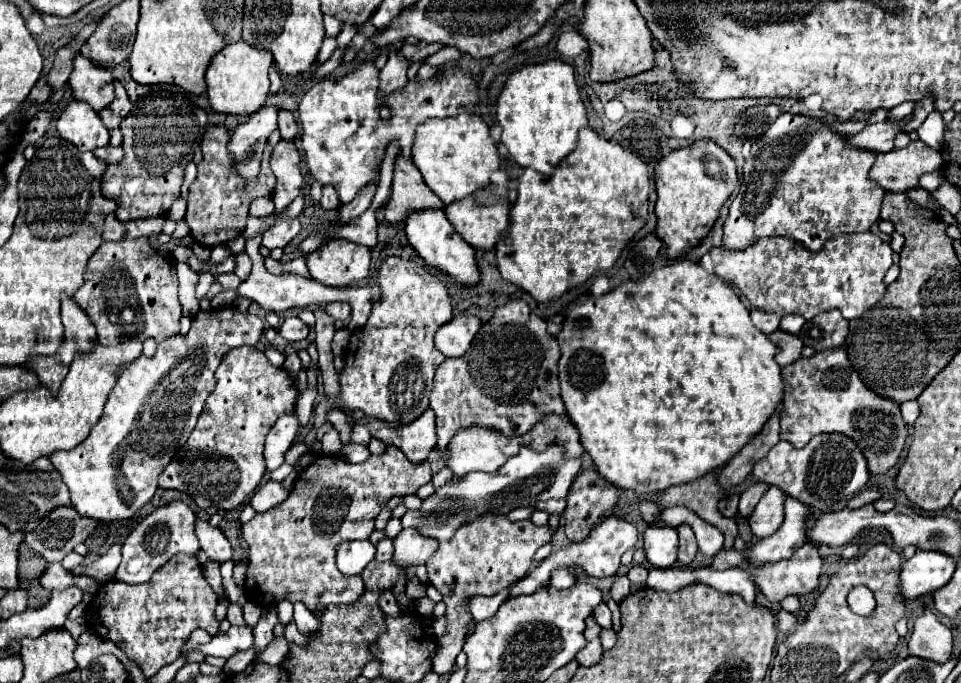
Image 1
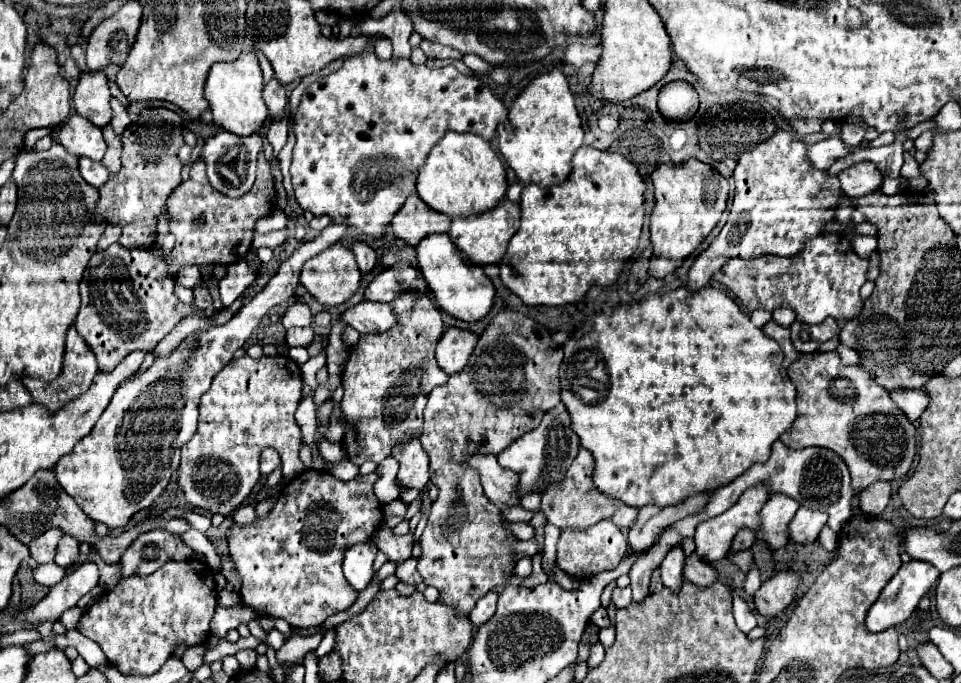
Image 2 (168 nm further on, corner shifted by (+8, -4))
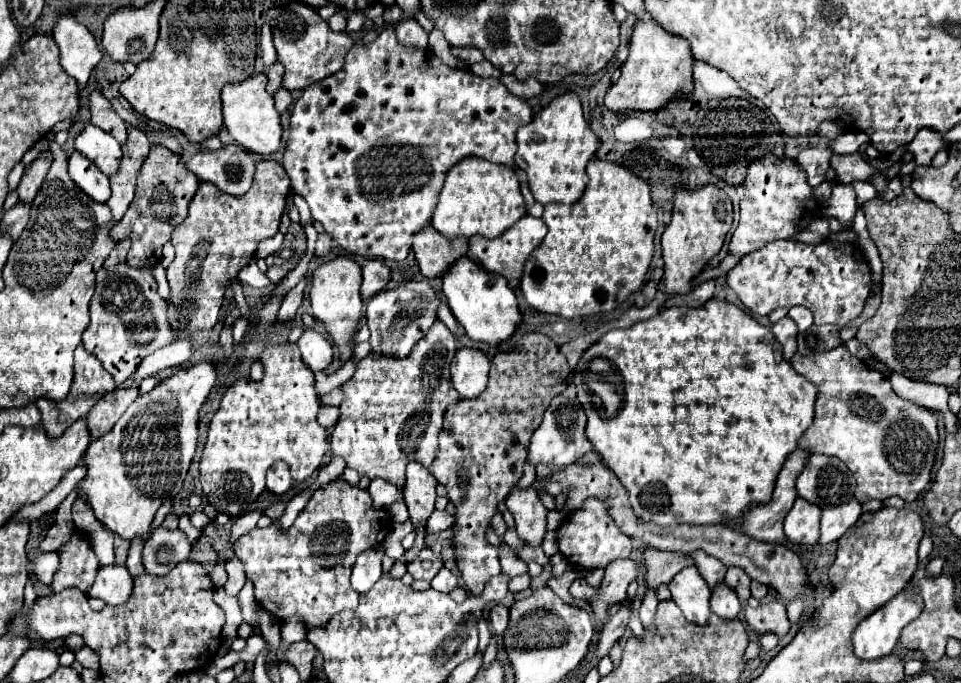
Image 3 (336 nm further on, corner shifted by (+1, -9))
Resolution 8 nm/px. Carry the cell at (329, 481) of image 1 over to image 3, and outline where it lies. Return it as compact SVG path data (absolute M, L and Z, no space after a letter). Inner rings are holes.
M333 481L313 493L287 531L279 527L279 519L273 519L269 527L255 527L241 535L233 549L245 567L247 579L255 585L257 603L279 621L299 615L305 627L311 629L327 625L335 613L359 605L359 593L349 583L351 565L355 565L359 553L371 549L371 545L381 545L391 527L389 511L375 509L367 489Z

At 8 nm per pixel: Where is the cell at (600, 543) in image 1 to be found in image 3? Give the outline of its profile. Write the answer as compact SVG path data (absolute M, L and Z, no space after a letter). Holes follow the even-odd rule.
M589 499L581 511L565 519L565 523L557 531L557 543L569 565L583 571L605 569L611 561L627 559L631 555L631 539L617 529L617 525L607 513L607 505L597 499Z

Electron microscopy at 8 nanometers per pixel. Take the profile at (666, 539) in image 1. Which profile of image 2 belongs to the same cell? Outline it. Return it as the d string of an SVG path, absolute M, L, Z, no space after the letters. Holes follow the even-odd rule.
M674 548L668 552L668 556L664 558L660 572L662 572L662 582L666 588L680 592L682 582L684 582L684 552L682 548Z

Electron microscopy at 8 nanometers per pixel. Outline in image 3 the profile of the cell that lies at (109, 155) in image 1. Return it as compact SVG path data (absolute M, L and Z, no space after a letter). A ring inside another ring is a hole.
M77 151L69 157L69 175L91 199L105 203L111 197L109 177L99 173L99 169L95 169L95 165L91 165L91 161Z

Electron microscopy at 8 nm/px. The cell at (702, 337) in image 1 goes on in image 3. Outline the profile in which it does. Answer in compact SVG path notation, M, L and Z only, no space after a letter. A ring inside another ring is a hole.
M709 299L703 307L663 307L655 317L635 323L627 329L611 329L597 343L587 347L577 363L573 383L577 387L577 399L587 415L587 437L593 449L601 455L603 463L617 475L621 485L629 493L633 513L643 521L655 521L657 525L705 525L719 523L723 515L735 519L749 505L767 503L783 461L797 449L797 439L813 423L813 405L817 389L805 377L799 377L789 361L783 359L779 343L769 327L759 325L749 313L723 299Z

